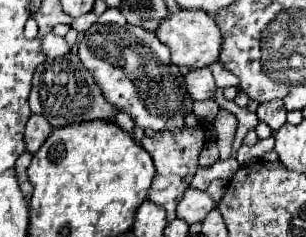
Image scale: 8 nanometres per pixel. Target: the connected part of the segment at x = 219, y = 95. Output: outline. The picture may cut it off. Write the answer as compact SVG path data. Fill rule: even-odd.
M222 88L217 89L214 100L221 109L229 111L237 118L237 131L231 150L231 156L236 157L246 134L250 130L255 129L256 125L259 123L258 117L256 113L250 112L246 107L239 107L233 103L233 101L226 100Z

